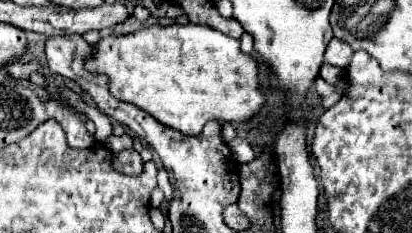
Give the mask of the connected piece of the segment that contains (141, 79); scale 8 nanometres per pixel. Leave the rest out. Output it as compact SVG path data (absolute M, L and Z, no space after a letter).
M152 24L134 34L124 36L108 36L102 38L92 56L84 60L84 68L92 74L106 74L110 80L110 94L122 102L134 104L166 124L168 128L176 128L184 134L198 134L208 120L226 120L226 122L242 122L256 114L264 104L264 94L260 90L258 68L252 56L240 52L240 44L234 38L224 36L222 32L208 28L204 24L186 26L172 24Z

